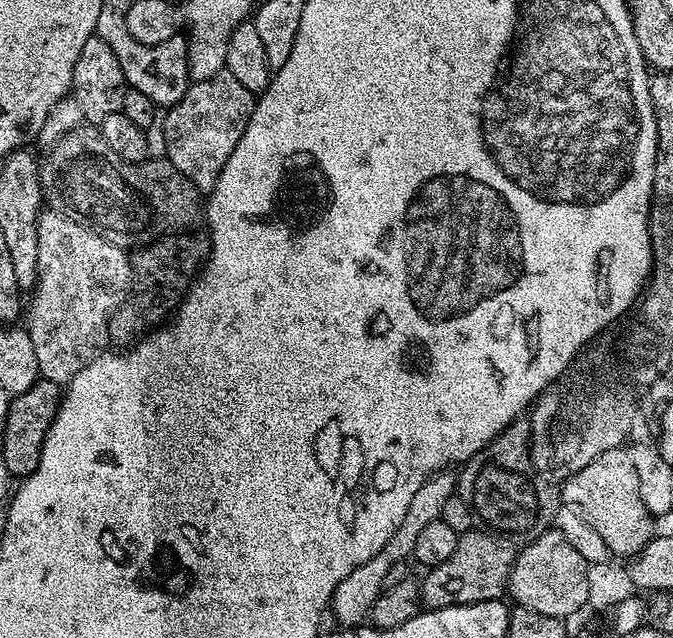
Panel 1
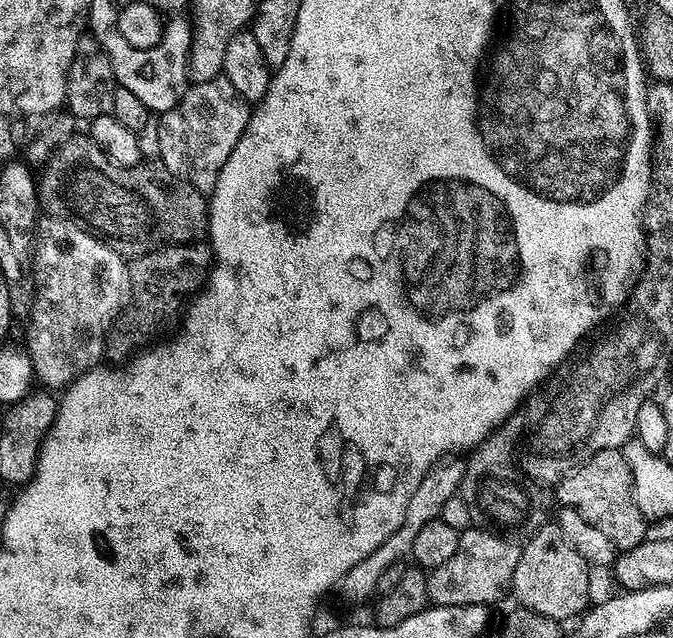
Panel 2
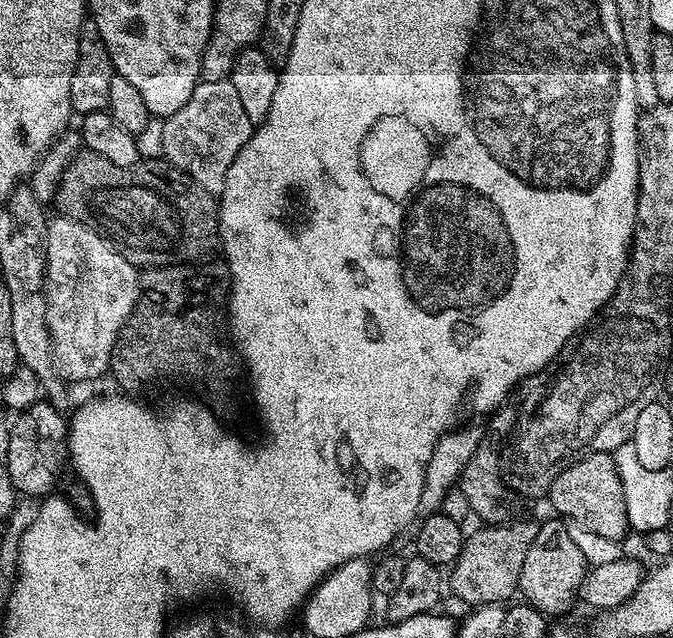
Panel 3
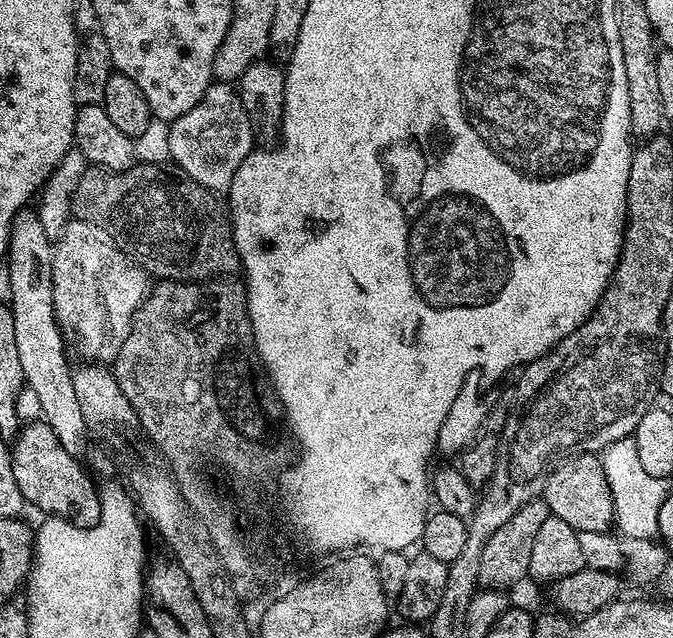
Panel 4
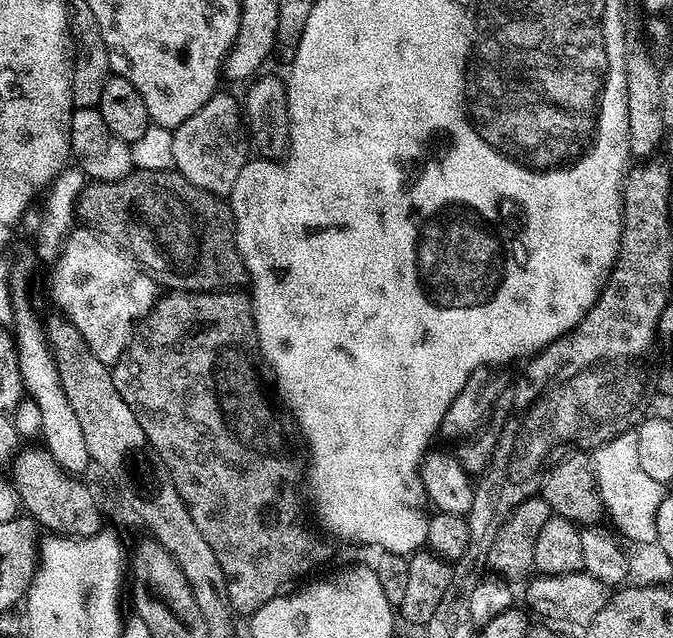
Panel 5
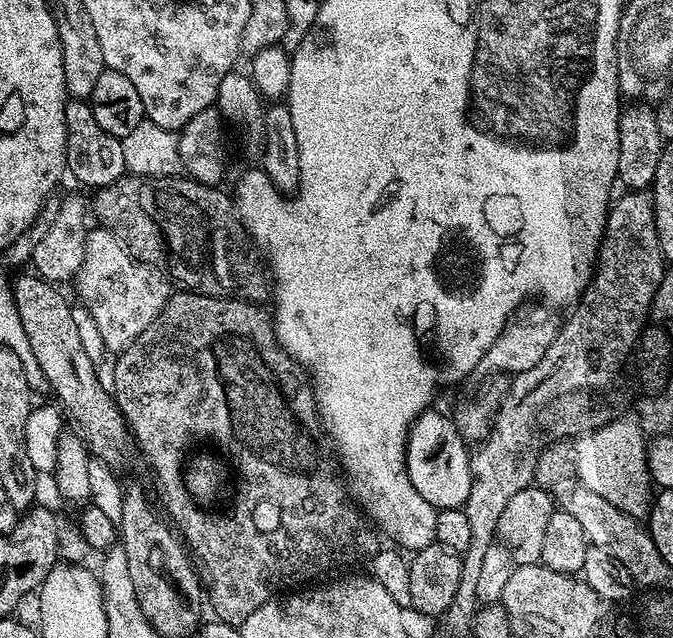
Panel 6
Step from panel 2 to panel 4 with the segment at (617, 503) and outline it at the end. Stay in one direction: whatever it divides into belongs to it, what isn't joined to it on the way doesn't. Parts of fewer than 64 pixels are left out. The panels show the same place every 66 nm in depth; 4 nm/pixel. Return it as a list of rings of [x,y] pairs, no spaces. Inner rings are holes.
[[[577,453],[571,455],[572,458],[568,459],[566,462],[562,463],[557,470],[553,469],[543,481],[542,484],[542,499],[544,503],[547,505],[549,509],[549,513],[551,515],[557,516],[558,518],[562,518],[562,522],[567,522],[568,525],[574,529],[576,532],[585,532],[586,530],[594,530],[595,532],[607,532],[609,529],[613,527],[614,521],[616,519],[616,515],[613,510],[613,500],[612,495],[609,492],[609,486],[605,482],[605,474],[604,467],[601,466],[601,462],[599,457],[595,453]]]

